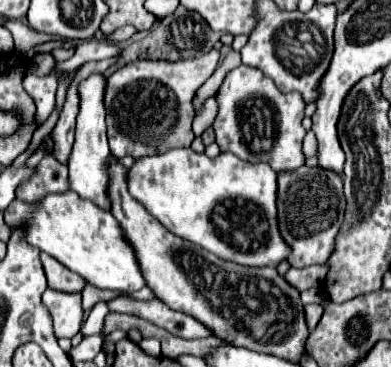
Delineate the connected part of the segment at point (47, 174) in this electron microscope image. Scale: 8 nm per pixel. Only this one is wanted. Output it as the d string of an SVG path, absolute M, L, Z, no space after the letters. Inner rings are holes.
M45 155L35 173L17 187L17 199L25 203L39 203L49 193L67 191L67 165L57 163L55 157Z

